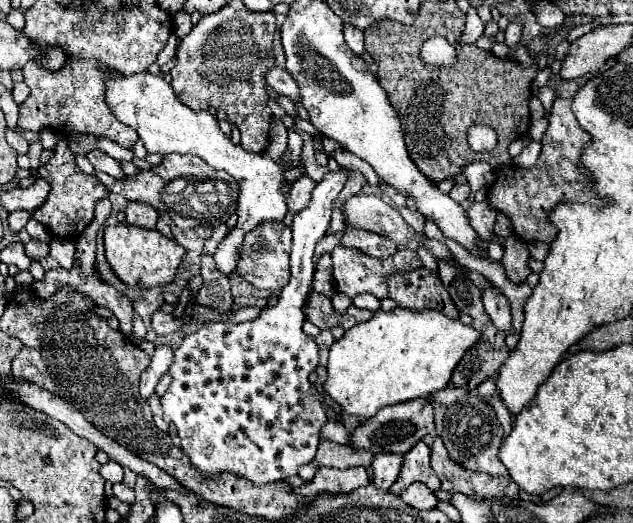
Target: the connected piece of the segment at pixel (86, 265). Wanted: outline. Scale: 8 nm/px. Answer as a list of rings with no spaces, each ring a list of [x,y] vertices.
[[[100,199],[96,203],[96,213],[94,213],[94,219],[90,223],[90,227],[86,227],[86,231],[80,235],[78,239],[78,245],[76,245],[76,253],[74,253],[74,265],[70,269],[64,269],[64,267],[58,267],[58,269],[52,269],[52,271],[46,271],[46,277],[42,281],[34,281],[30,287],[34,289],[36,295],[40,297],[52,297],[60,287],[64,285],[70,285],[74,287],[76,291],[84,293],[84,295],[90,295],[100,307],[108,307],[112,309],[112,313],[116,315],[116,319],[120,321],[122,325],[122,333],[124,335],[130,335],[132,333],[132,301],[128,295],[120,293],[116,287],[112,287],[110,283],[106,283],[100,275],[98,275],[98,269],[96,269],[96,231],[104,225],[104,221],[110,217],[112,213],[112,205],[110,205],[110,199]]]

